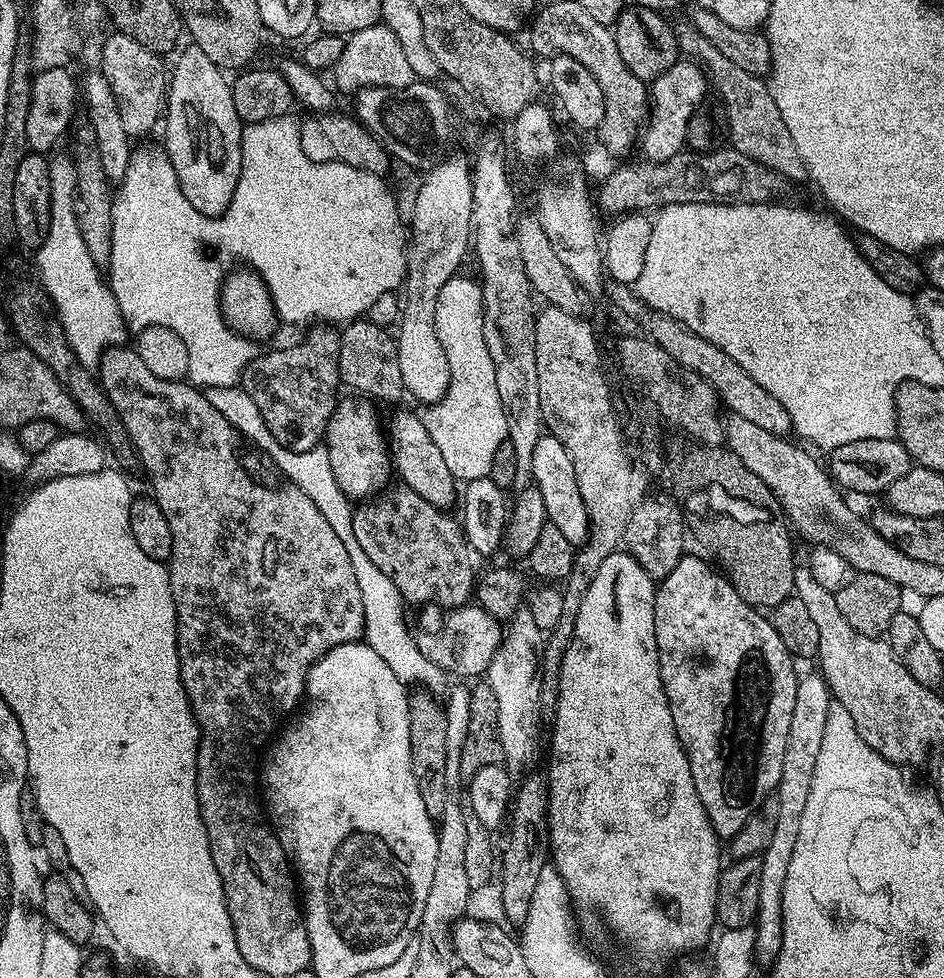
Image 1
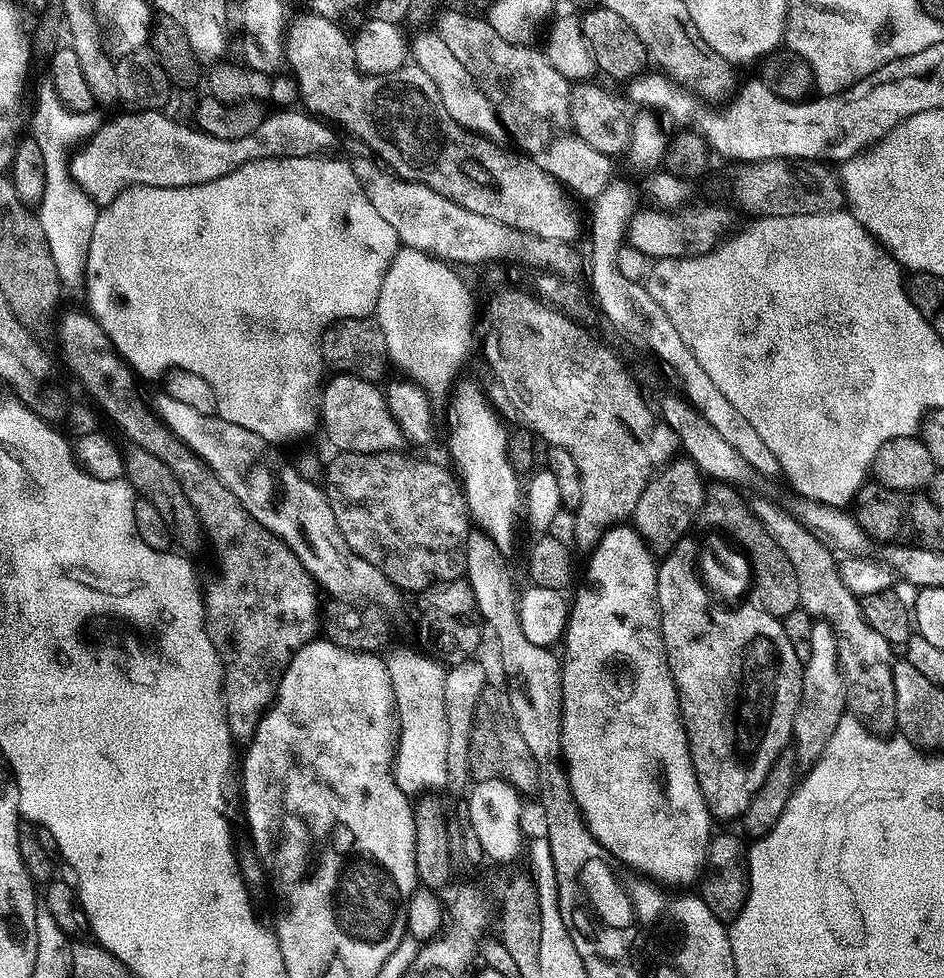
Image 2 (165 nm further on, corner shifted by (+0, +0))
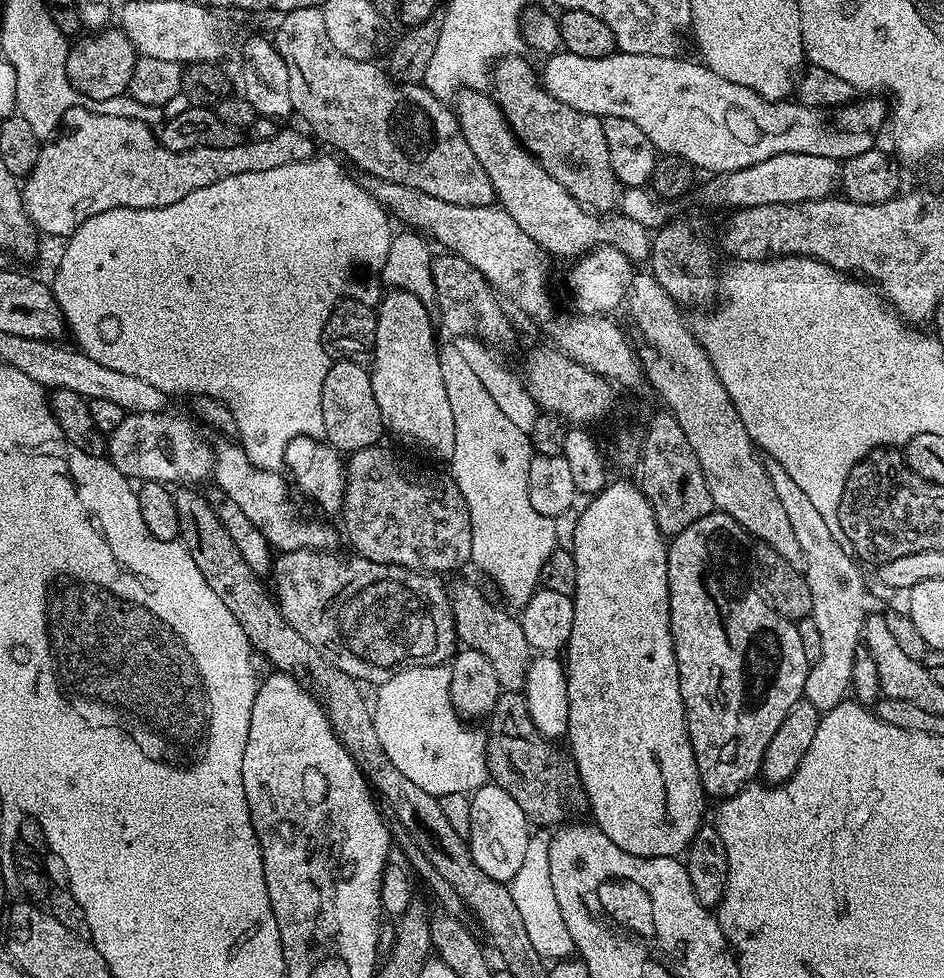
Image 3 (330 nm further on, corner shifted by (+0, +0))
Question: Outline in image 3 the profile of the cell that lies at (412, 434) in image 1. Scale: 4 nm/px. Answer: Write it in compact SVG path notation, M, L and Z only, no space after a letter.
M340 358L332 363L326 374L326 382L322 382L322 426L323 439L341 454L351 454L363 448L374 448L381 443L380 435L385 435L386 429L382 414L379 413L378 404L371 389L371 371L364 368L363 363L352 358Z

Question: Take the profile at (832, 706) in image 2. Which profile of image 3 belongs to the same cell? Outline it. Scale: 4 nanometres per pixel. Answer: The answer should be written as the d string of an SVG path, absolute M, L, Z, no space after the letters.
M769 459L764 464L764 470L770 478L770 486L774 486L774 494L778 494L778 502L782 502L786 515L790 517L790 527L798 538L798 546L802 546L802 571L812 595L810 619L818 625L818 634L822 638L822 654L818 662L811 664L808 669L803 699L809 700L823 714L842 703L852 686L852 671L866 619L864 582L833 525L818 514L810 498L802 494L798 482L794 482L794 478L790 478L790 474L786 474L784 467L776 460Z

